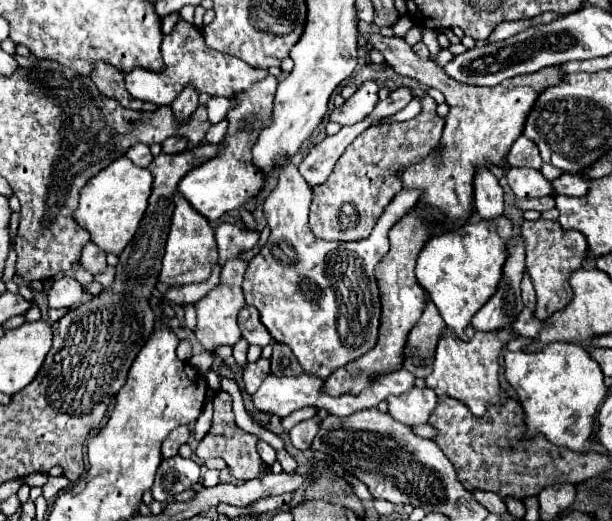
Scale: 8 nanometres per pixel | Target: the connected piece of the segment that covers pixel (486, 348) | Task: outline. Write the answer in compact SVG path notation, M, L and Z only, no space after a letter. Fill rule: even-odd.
M472 326L466 328L464 338L456 334L444 334L438 340L432 374L426 376L426 386L432 388L438 396L448 394L462 404L468 406L468 410L474 416L482 416L486 412L488 404L502 404L506 398L506 392L498 386L498 356L502 352L502 346L506 346L514 334L510 330L494 330L494 332L482 332Z

